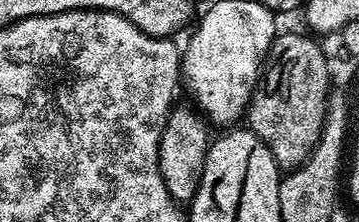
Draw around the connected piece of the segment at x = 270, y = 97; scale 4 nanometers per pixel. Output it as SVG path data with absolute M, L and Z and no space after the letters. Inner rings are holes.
M306 32L276 36L275 42L267 52L266 62L261 70L259 84L251 94L251 104L245 114L246 124L251 132L256 133L269 147L273 159L279 164L280 170L290 171L304 165L315 150L319 136L323 134L323 125L327 122L327 92L333 89L329 67L322 53L320 42L314 36L306 37Z

